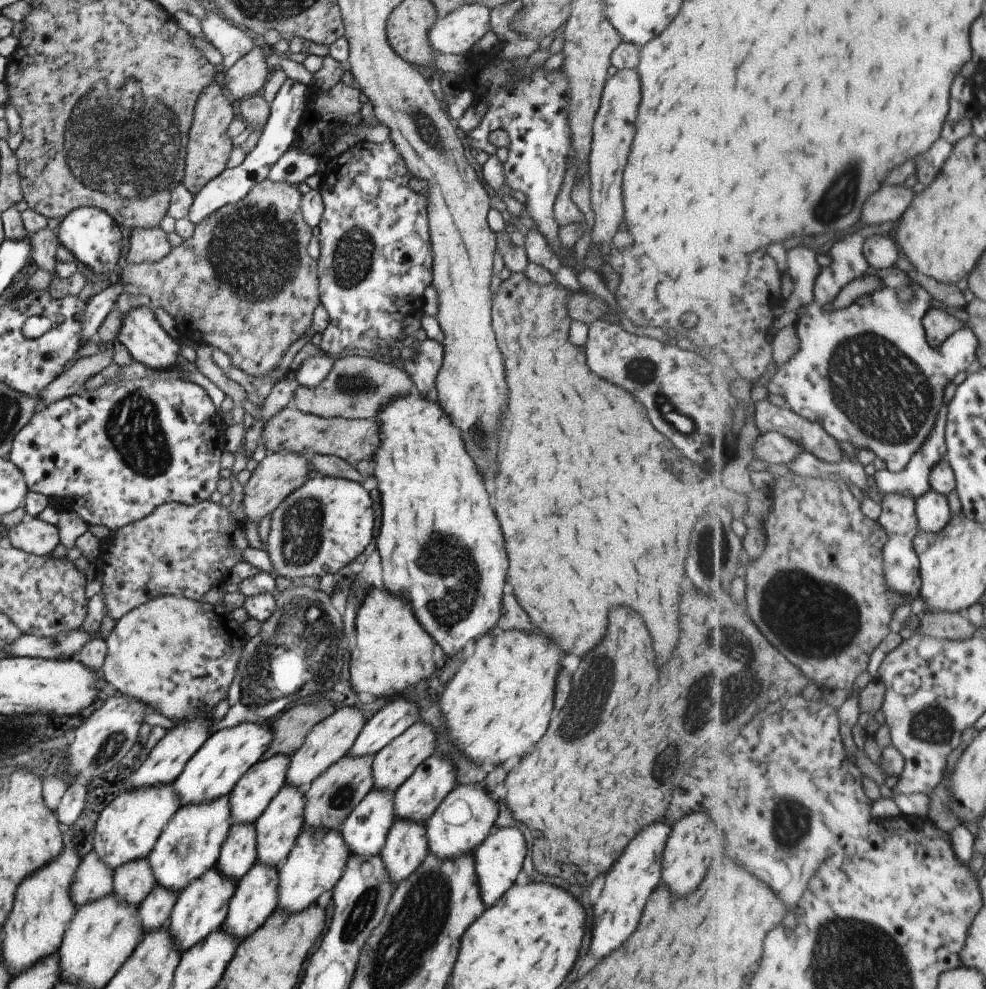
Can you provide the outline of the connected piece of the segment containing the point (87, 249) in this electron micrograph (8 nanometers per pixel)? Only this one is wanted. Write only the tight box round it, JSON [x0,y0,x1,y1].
[58,206,121,274]

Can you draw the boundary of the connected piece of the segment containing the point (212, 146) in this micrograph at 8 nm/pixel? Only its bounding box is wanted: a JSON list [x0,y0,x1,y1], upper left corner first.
[181,83,233,194]

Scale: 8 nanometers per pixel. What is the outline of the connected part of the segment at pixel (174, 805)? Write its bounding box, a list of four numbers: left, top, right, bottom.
[92,783,180,870]

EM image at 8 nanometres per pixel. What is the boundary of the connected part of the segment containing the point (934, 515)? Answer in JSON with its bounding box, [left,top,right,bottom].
[915,488,953,533]

